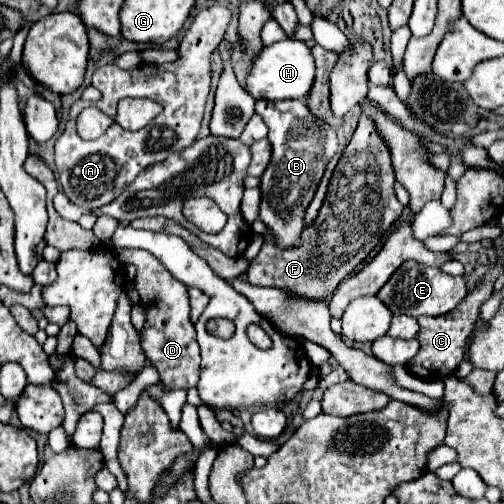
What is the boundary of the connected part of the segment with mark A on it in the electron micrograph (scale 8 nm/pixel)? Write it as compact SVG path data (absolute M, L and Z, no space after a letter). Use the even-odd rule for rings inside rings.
M210 6L210 8L204 8L202 12L196 14L196 18L192 20L190 28L186 30L184 34L184 42L180 44L180 58L172 64L164 64L164 66L152 66L152 64L144 64L144 66L134 66L130 70L122 70L118 66L100 66L94 76L92 76L92 86L98 88L102 92L102 98L96 100L96 102L84 102L84 100L78 100L70 106L70 114L68 114L68 122L66 122L66 130L64 134L56 140L56 146L54 146L54 154L56 154L56 168L58 168L58 174L60 174L60 184L62 184L62 190L64 194L68 196L68 200L76 206L82 206L84 210L96 210L100 206L106 206L110 204L114 198L118 198L124 188L142 172L146 170L148 166L152 164L158 164L162 160L166 160L170 154L174 152L180 152L184 148L188 148L196 136L198 136L198 130L200 130L200 122L202 122L202 114L204 114L204 104L206 104L206 98L208 98L208 92L210 92L210 78L212 78L212 68L210 68L210 62L212 62L212 52L218 48L218 44L222 42L224 38L224 32L228 28L232 20L232 12L226 8L226 6ZM122 98L150 98L154 102L158 102L162 106L162 112L148 124L144 126L142 130L138 132L130 132L130 130L124 130L122 126L118 124L112 124L108 128L108 132L96 140L82 140L78 134L76 134L76 116L86 108L86 106L96 106L98 110L102 110L104 114L108 116L116 116L116 104L118 100Z

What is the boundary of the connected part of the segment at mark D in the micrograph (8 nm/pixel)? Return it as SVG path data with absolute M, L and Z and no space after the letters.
M118 250L118 260L122 264L136 266L136 290L140 294L140 306L146 312L146 322L140 332L140 346L150 364L160 374L158 384L162 384L168 390L194 388L198 384L200 350L196 342L194 324L190 322L186 286L178 282L174 276L170 276L166 268L162 268L162 264L146 250Z

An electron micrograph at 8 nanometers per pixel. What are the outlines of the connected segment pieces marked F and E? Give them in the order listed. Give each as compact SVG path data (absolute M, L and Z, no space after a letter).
M360 116L356 132L334 168L324 204L314 224L302 230L300 244L294 248L280 248L274 236L266 236L262 250L252 260L250 272L246 274L248 282L254 286L282 288L304 300L324 300L336 290L344 276L360 266L400 216L402 206L398 204L392 186L394 170L390 164L390 152L376 134L374 122Z
M406 262L394 276L380 288L378 298L394 312L394 314L408 314L408 316L442 316L452 312L464 298L466 298L466 284L462 276L450 276L440 268L422 266L418 262Z

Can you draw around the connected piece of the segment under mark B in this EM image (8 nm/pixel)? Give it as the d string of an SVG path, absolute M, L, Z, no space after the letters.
M258 100L256 114L268 126L268 140L272 144L272 160L260 184L260 220L266 224L268 234L274 234L282 246L298 244L298 234L304 228L304 210L318 188L328 160L338 148L336 130L314 118L304 102L296 100Z

